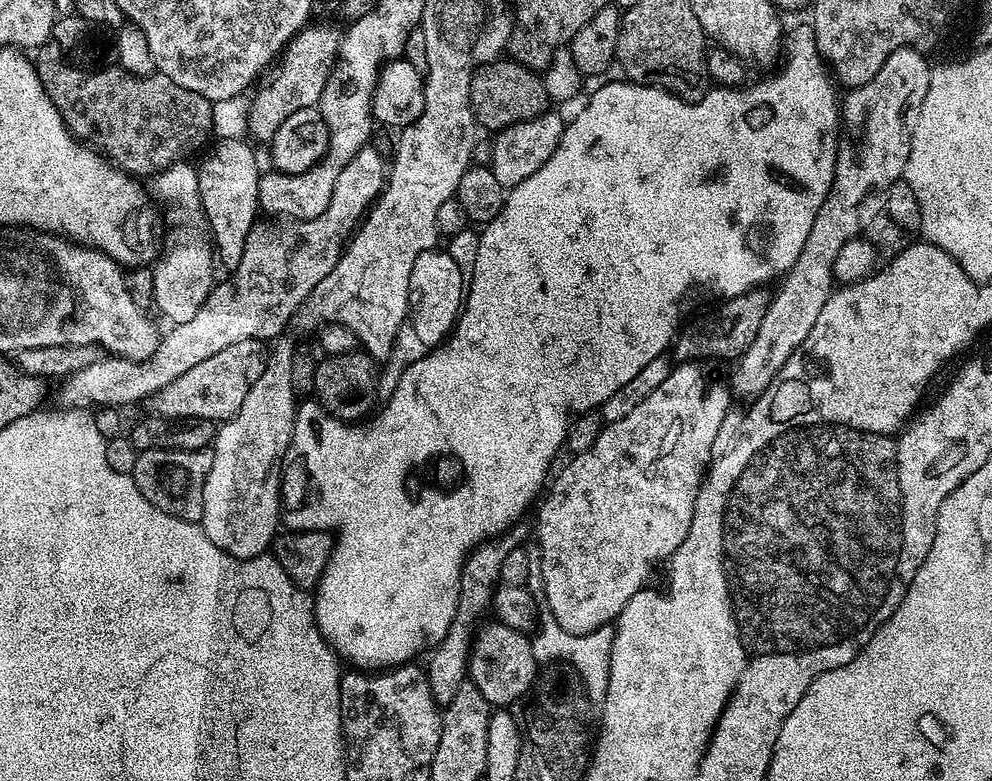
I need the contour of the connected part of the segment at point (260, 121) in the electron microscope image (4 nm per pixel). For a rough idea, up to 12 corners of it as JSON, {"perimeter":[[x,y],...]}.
{"perimeter":[[311,23],[284,46],[248,106],[248,136],[316,108],[341,29]]}

